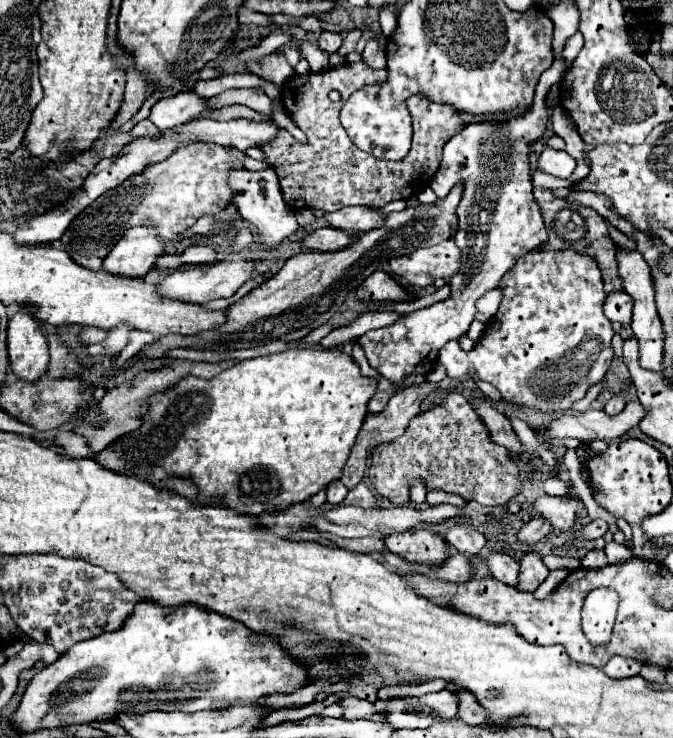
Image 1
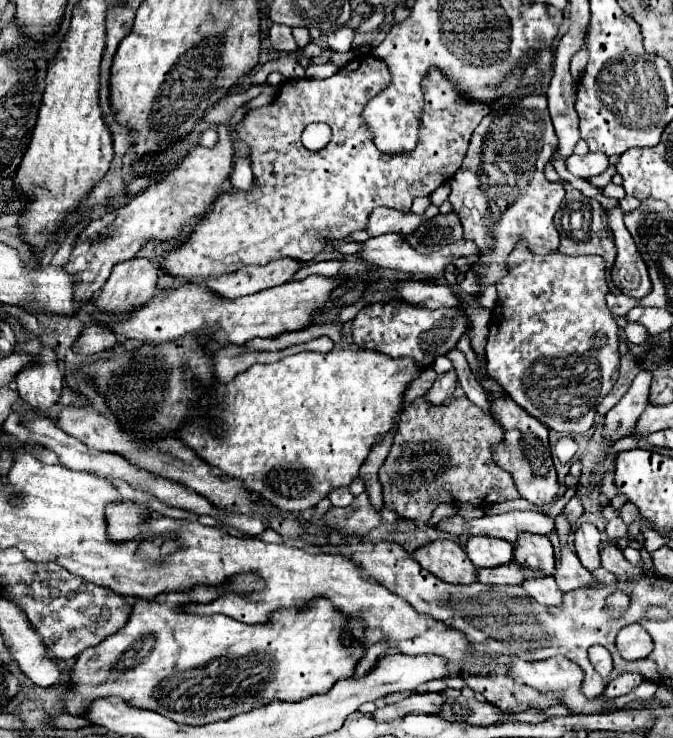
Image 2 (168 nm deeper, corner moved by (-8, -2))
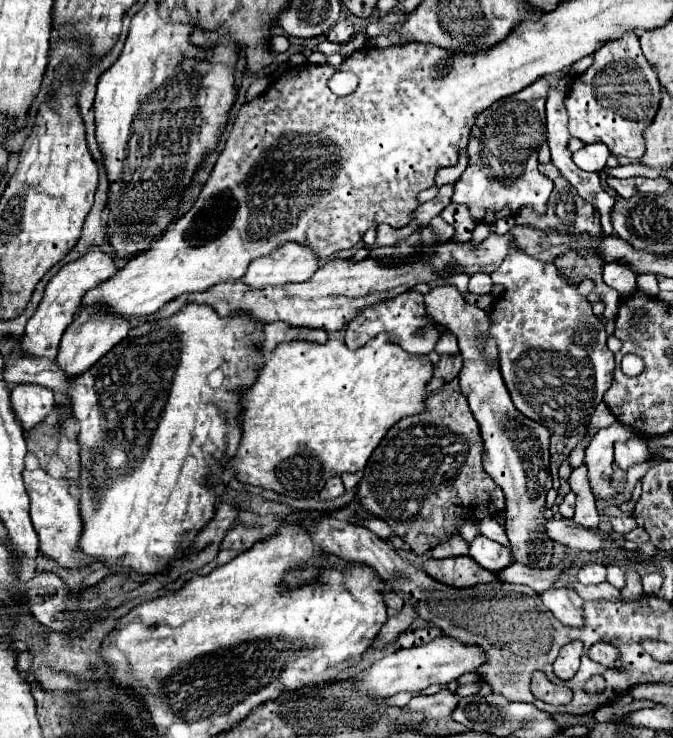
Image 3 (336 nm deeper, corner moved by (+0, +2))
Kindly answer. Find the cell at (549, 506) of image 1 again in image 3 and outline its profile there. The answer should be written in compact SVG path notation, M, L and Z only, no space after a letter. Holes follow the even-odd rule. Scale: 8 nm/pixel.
M583 563L577 571L577 579L585 585L603 583L607 579L605 577L605 565L603 563Z

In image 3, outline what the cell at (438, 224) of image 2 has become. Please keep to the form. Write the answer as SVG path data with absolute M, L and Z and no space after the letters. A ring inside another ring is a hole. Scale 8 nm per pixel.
M435 217L429 225L425 225L421 231L421 243L423 245L437 245L437 243L445 243L455 235L455 229L441 217Z

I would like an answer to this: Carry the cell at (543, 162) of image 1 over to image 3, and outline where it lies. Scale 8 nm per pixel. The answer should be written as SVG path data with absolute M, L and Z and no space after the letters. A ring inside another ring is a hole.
M593 143L593 145L585 145L583 149L575 151L573 153L573 161L575 161L577 167L581 167L585 171L599 173L605 167L609 155L611 153L609 153L609 149L603 143Z

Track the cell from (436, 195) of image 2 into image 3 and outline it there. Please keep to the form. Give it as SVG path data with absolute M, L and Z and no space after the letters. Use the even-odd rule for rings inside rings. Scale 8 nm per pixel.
M463 150L459 155L457 165L453 167L441 168L437 172L435 176L435 185L441 187L446 184L455 183L455 181L459 179L463 171L466 169L467 165L468 165L467 151Z

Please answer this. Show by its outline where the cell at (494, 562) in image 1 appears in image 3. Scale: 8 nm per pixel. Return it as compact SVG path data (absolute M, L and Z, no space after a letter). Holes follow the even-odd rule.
M547 589L541 593L541 601L543 605L563 623L563 625L571 625L571 627L579 627L583 625L581 621L581 609L583 609L583 599L571 591L571 589Z

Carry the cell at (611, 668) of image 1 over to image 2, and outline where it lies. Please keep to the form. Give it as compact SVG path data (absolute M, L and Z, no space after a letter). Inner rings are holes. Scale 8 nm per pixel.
M625 673L621 677L617 677L615 681L611 681L605 689L605 697L607 699L613 699L613 697L619 697L619 695L627 695L631 693L635 687L639 687L643 683L643 677L637 675L637 673Z

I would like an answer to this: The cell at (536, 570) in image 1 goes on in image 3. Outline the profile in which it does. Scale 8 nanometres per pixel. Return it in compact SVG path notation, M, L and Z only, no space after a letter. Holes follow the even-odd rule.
M439 285L439 287L433 287L427 295L425 295L425 309L427 309L427 313L439 323L439 325L443 325L443 327L447 327L455 337L457 337L457 341L459 341L459 351L461 351L461 357L463 357L463 369L461 369L461 373L459 373L459 383L461 383L461 391L463 391L463 395L467 397L467 401L469 401L469 407L471 407L471 413L473 413L473 417L475 417L475 421L479 423L479 427L481 427L481 439L483 439L483 469L487 471L487 475L503 489L503 493L505 493L505 497L507 497L507 519L505 519L505 531L507 531L507 537L509 537L509 543L511 543L511 557L515 559L515 561L519 561L519 563L525 563L525 565L529 565L529 567L549 567L549 561L551 561L551 555L553 555L553 541L543 533L543 521L545 521L545 517L543 517L543 513L541 513L541 509L545 507L545 495L547 495L547 491L551 489L551 475L549 475L549 429L547 427L543 427L543 425L539 425L539 423L535 423L535 421L531 421L531 419L527 419L523 413L519 413L517 409L515 409L515 405L513 405L513 401L511 401L511 397L509 397L509 391L507 391L507 387L505 387L505 383L503 383L503 377L501 377L501 373L499 373L499 359L497 359L497 345L495 345L495 341L491 341L491 337L487 337L487 329L489 329L489 313L485 311L485 309L479 309L477 305L471 305L471 303L467 303L465 299L463 299L463 295L453 287L453 285Z

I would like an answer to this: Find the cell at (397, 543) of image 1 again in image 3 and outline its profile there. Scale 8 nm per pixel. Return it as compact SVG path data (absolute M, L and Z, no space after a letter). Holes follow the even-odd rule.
M461 555L461 557L445 557L445 559L429 559L421 565L421 569L431 575L433 579L453 585L453 587L471 587L477 583L489 583L495 581L497 577L479 567L471 557Z

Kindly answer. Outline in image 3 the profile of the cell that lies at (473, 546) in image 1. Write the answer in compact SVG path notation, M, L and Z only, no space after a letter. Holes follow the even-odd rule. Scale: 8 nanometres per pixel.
M477 535L469 543L469 557L475 559L487 571L499 571L511 563L509 549L497 541L487 539L485 535Z

